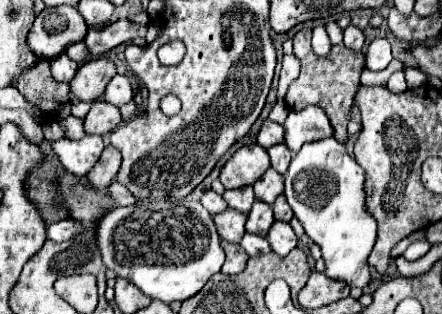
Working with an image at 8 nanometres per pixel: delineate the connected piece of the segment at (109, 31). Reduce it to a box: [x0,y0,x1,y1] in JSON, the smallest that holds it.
[84,20,146,56]

